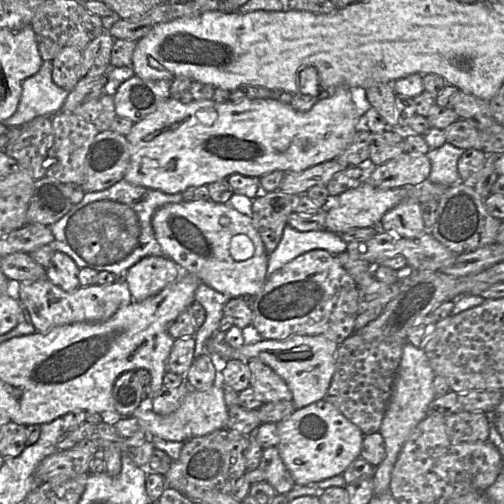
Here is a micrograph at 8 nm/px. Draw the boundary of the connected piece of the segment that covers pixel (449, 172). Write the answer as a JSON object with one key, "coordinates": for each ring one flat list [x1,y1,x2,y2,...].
{"coordinates":[[448,142,439,148,430,149,426,154,431,162,428,180,446,187,462,182,457,163,464,151,464,149,457,148]]}

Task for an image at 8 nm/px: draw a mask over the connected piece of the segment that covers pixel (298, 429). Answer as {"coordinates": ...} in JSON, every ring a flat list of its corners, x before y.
{"coordinates":[[319,400,297,409,277,423,280,456,297,485,320,482,341,475,361,456,364,433,333,404]]}

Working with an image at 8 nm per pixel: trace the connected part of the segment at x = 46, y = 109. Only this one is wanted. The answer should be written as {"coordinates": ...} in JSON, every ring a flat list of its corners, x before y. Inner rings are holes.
{"coordinates":[[43,61,40,70,22,83,21,97,16,112,2,124,10,129,23,126,38,116,53,116,61,111,69,92,53,82,52,69,52,61]]}

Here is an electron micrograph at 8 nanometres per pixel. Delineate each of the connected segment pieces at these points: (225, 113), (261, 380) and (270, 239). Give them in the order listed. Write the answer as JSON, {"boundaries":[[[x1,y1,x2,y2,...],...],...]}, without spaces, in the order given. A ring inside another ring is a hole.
{"boundaries":[[[341,85,326,90,328,97,320,99,306,112,296,111,291,104,274,99,241,99,223,103,210,99,183,104,169,97,161,101,154,112,133,124,126,136,130,162,124,179,134,185,175,194,189,187,207,186,236,173,261,178,276,170,301,172,334,160,350,145,356,130,360,129,361,116,352,102,351,88]],[[252,360,247,365,251,374,249,387,260,395,263,404,283,400,293,402,286,382,270,366,259,360]],[[281,191,260,193,253,199,251,218,267,255,278,246,288,217,294,212,299,199,300,195]]]}

